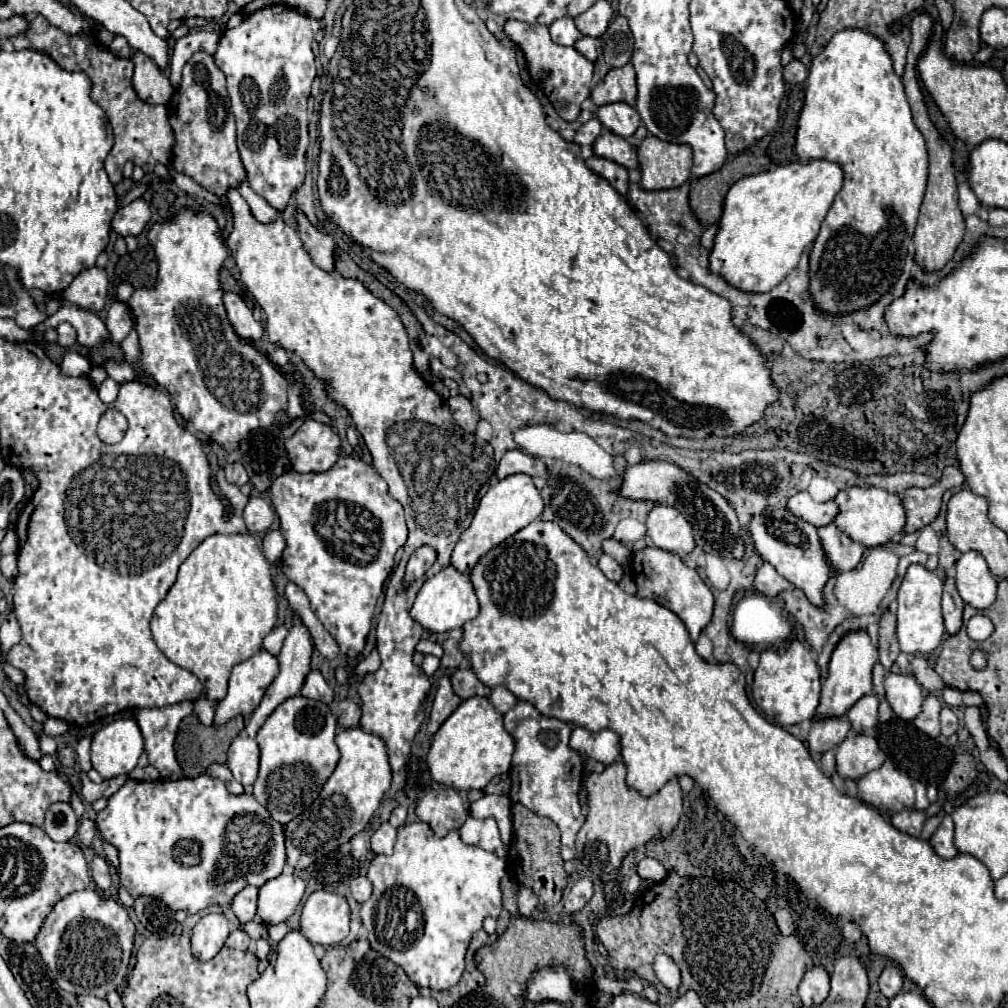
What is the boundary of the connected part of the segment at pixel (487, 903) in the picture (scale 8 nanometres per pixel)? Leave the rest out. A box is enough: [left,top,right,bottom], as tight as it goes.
[360,821,506,991]

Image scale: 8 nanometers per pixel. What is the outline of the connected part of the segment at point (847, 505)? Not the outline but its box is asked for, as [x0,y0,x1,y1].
[834,487,906,547]

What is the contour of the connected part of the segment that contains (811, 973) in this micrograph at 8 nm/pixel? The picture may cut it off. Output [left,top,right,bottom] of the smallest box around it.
[798,965,830,1005]

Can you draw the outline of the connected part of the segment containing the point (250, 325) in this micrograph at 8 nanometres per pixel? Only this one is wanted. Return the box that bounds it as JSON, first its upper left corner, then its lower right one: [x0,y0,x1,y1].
[224,293,264,341]

